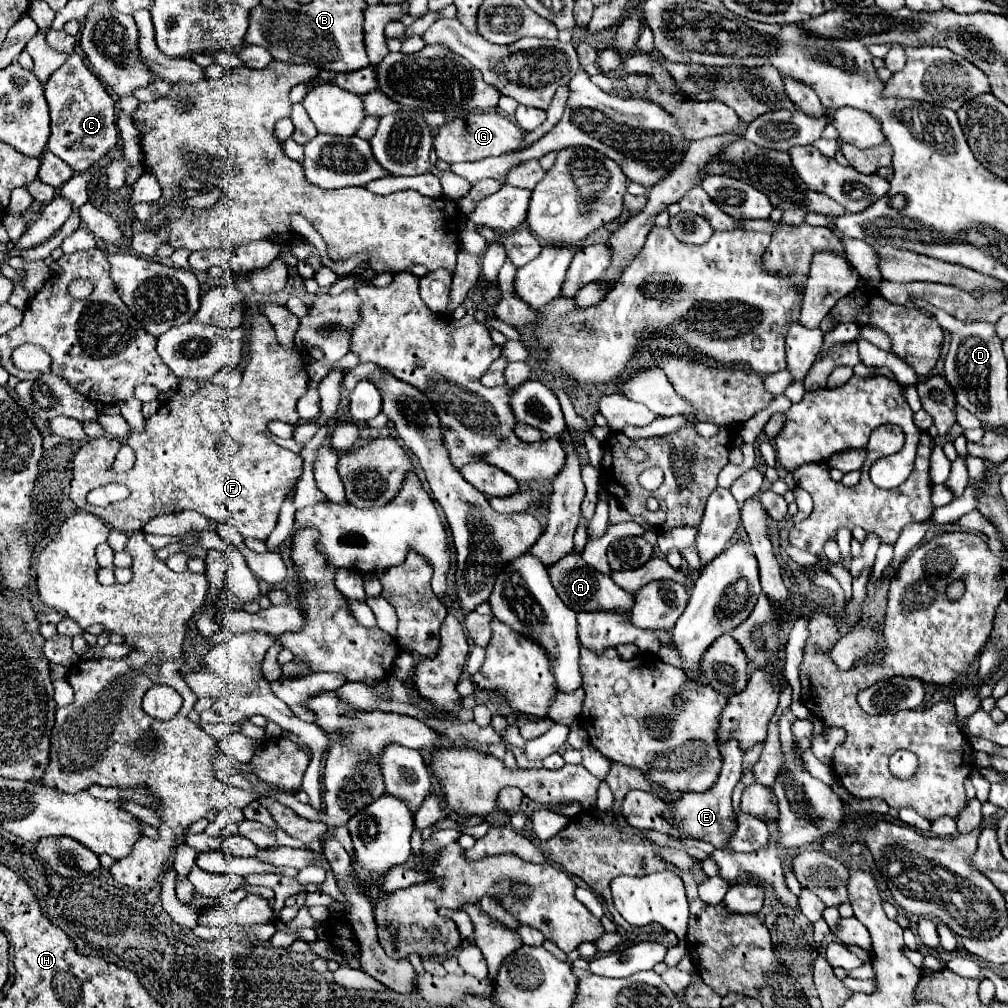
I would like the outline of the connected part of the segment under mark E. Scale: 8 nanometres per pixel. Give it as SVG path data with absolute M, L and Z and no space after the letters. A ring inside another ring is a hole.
M728 739L728 741L720 743L720 753L722 753L724 765L722 765L716 785L712 789L708 789L706 793L684 793L682 797L668 801L668 809L662 813L662 817L670 825L680 829L682 833L690 835L692 839L706 841L706 843L714 845L716 849L728 849L728 841L730 841L730 837L734 837L734 833L738 829L730 797L732 797L734 785L742 777L742 751L740 751L740 745L736 739Z

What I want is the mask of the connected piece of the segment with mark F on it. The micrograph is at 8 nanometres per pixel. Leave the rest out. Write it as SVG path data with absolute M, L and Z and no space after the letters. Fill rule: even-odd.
M254 315L254 317L252 317L250 327L248 327L248 341L246 341L246 345L248 345L248 363L246 363L244 369L241 367L232 369L224 367L210 378L196 379L194 381L198 385L198 391L194 391L192 394L186 394L184 391L179 391L179 389L176 388L174 391L168 391L159 395L160 409L158 409L158 413L156 413L154 417L146 419L142 433L132 431L132 433L128 435L127 444L136 451L136 463L134 463L134 467L132 467L130 471L126 471L126 473L114 473L108 465L104 465L104 467L102 467L104 471L100 473L100 461L96 461L96 457L100 459L100 453L106 453L106 451L100 451L100 445L104 443L104 439L98 437L98 439L92 439L92 441L84 443L84 445L78 449L78 451L80 451L80 491L70 491L68 497L70 497L72 501L74 501L74 499L84 499L88 491L92 491L92 489L96 489L96 487L100 487L100 485L106 485L106 483L116 481L116 483L124 483L124 485L130 489L130 497L128 497L126 501L122 501L122 503L114 503L114 505L108 505L106 509L98 509L96 513L98 513L102 519L106 519L106 523L108 523L110 527L114 527L114 529L118 529L118 531L136 533L136 531L142 531L144 525L146 525L152 517L156 517L156 515L178 513L178 511L184 511L184 509L194 509L194 511L200 511L202 515L208 515L210 519L216 519L216 521L234 525L244 537L254 537L254 539L266 541L268 535L272 533L276 521L278 521L278 511L280 511L282 503L284 503L286 497L292 493L296 481L298 481L300 475L302 475L302 463L304 463L300 455L296 455L296 453L292 453L292 451L288 451L288 449L282 449L280 445L276 445L276 443L270 439L268 423L270 423L270 421L284 421L284 423L292 423L292 425L298 423L300 417L298 417L298 413L296 413L296 403L298 403L298 399L300 399L300 397L306 393L306 389L308 389L308 373L306 373L306 363L304 363L304 351L302 351L298 345L294 345L294 347L284 347L284 345L280 345L280 341L278 341L276 335L274 335L274 327L272 327L270 321L266 319L266 315ZM224 433L230 433L236 441L240 441L242 449L240 449L238 455L234 455L234 457L224 457L220 451L216 451L216 441L218 441L218 437L224 435Z

